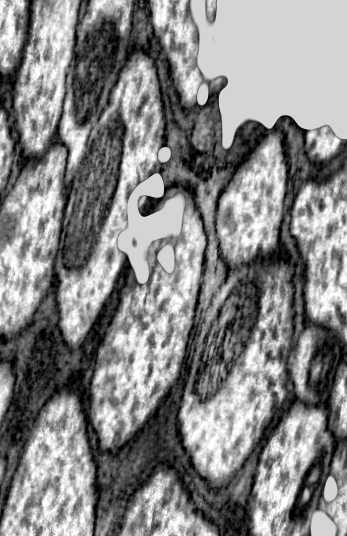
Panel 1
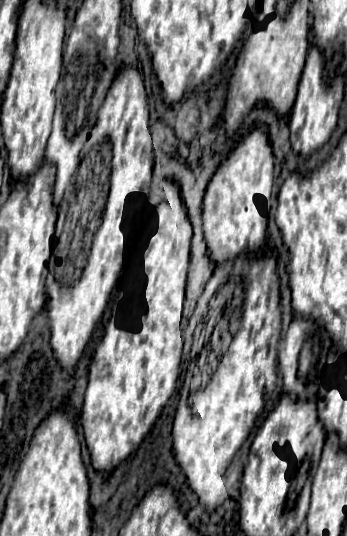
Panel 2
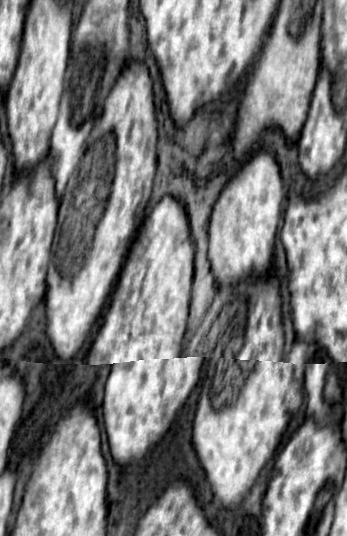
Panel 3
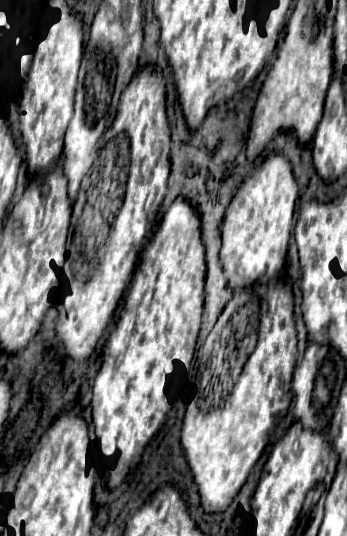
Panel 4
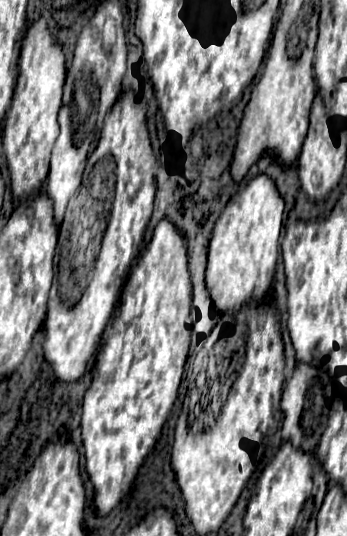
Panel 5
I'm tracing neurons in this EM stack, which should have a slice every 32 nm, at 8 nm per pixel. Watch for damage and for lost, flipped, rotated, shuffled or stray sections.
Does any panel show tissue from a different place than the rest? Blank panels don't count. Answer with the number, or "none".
none

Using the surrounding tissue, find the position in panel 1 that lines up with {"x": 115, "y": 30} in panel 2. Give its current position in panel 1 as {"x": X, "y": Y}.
{"x": 130, "y": 14}

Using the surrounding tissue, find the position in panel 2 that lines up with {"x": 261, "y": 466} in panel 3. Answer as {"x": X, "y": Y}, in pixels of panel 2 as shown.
{"x": 239, "y": 448}

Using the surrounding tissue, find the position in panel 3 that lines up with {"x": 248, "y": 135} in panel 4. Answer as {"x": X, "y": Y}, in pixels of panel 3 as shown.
{"x": 236, "y": 135}

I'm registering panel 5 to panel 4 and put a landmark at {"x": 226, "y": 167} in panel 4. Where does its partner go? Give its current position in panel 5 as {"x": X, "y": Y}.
{"x": 210, "y": 186}

